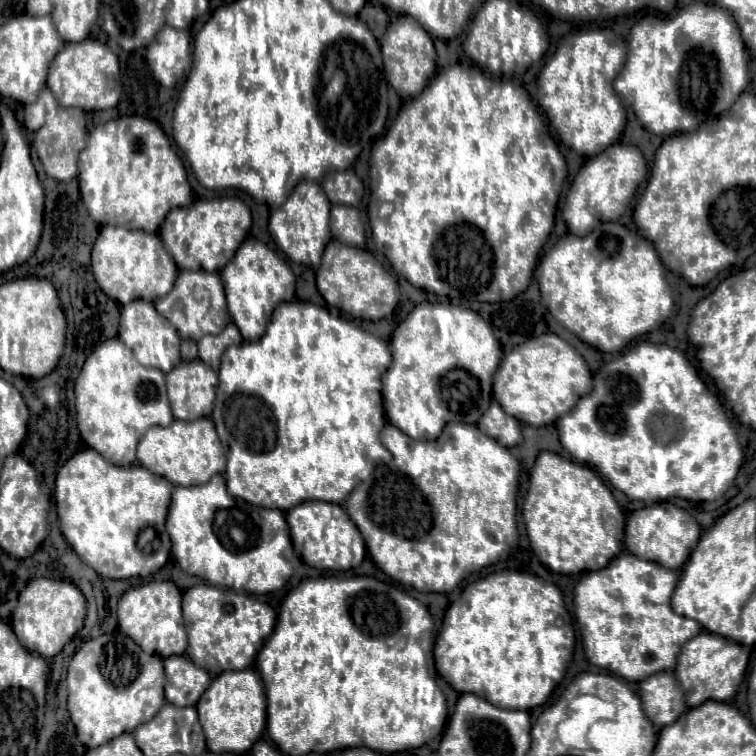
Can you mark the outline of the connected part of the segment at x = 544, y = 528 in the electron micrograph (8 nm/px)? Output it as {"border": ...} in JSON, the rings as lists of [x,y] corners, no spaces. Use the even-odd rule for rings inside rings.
{"border":[[[542,452],[530,472],[530,488],[522,502],[522,516],[532,552],[558,574],[602,570],[622,552],[624,512],[598,474],[554,452]]]}

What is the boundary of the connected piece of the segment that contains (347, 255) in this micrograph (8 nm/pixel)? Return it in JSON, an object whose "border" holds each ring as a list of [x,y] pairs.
{"border":[[[332,240],[324,250],[322,264],[316,272],[318,290],[326,305],[336,307],[352,318],[360,320],[382,320],[390,316],[398,304],[398,282],[396,278],[365,249],[346,246]]]}

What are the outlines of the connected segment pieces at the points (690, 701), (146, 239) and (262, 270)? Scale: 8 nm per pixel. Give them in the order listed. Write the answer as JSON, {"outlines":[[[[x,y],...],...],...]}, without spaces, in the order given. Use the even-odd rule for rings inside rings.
{"outlines":[[[[700,632],[692,640],[688,640],[678,654],[678,666],[676,666],[676,678],[684,688],[686,694],[686,704],[688,706],[700,706],[706,700],[718,700],[718,702],[728,702],[734,698],[746,666],[748,666],[748,656],[750,650],[722,638],[718,634],[710,632]]],[[[104,226],[98,240],[94,242],[92,272],[96,282],[100,280],[100,288],[108,298],[118,300],[120,304],[128,304],[132,300],[154,302],[156,298],[166,296],[174,286],[178,266],[174,258],[164,250],[156,234],[118,226]]],[[[248,238],[244,246],[240,246],[240,250],[234,254],[232,262],[228,262],[228,266],[220,272],[220,276],[222,276],[230,316],[244,340],[260,338],[268,326],[268,318],[272,310],[280,302],[294,300],[296,276],[292,268],[280,254],[276,254],[272,248],[268,248],[264,242],[256,238]]]]}

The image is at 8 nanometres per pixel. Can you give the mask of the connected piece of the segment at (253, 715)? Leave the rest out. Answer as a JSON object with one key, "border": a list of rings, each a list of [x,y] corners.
{"border":[[[240,670],[216,676],[210,688],[202,694],[196,708],[210,752],[248,752],[254,746],[254,742],[262,736],[266,726],[266,694],[264,684],[260,682],[260,674],[254,670]]]}

